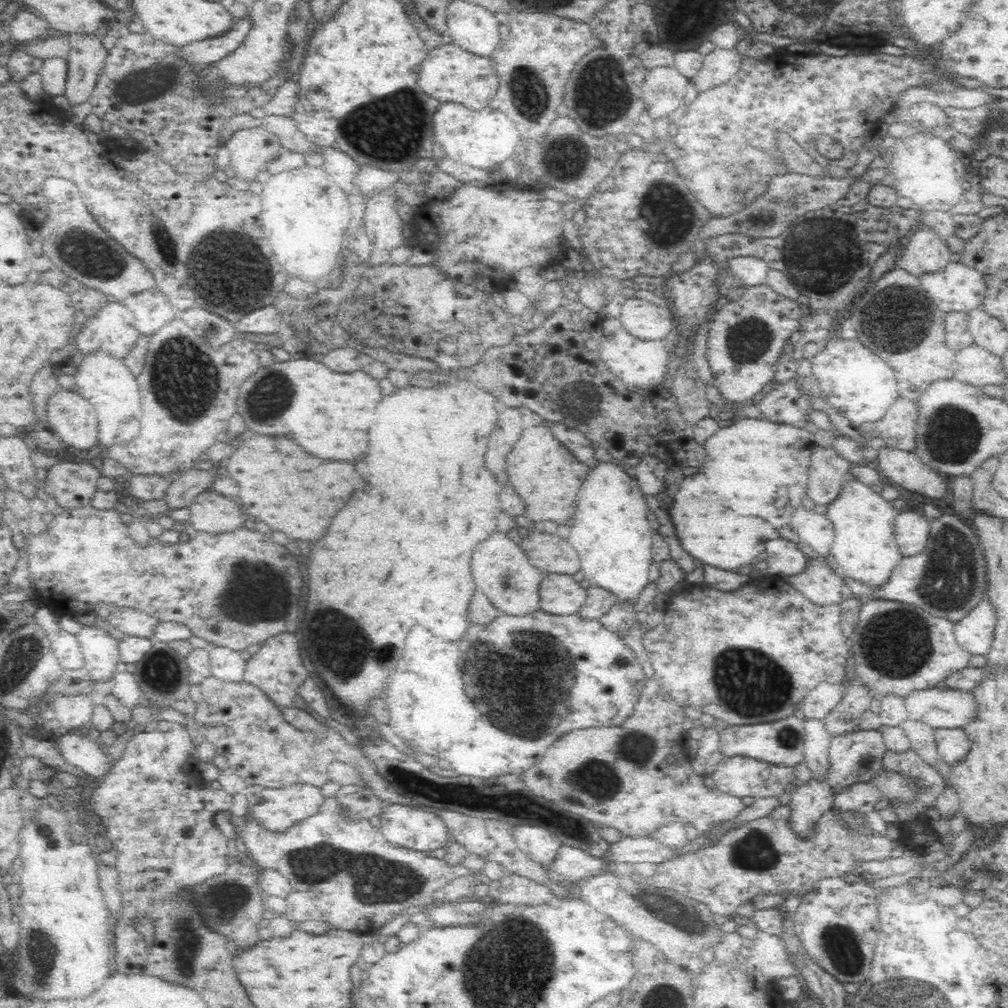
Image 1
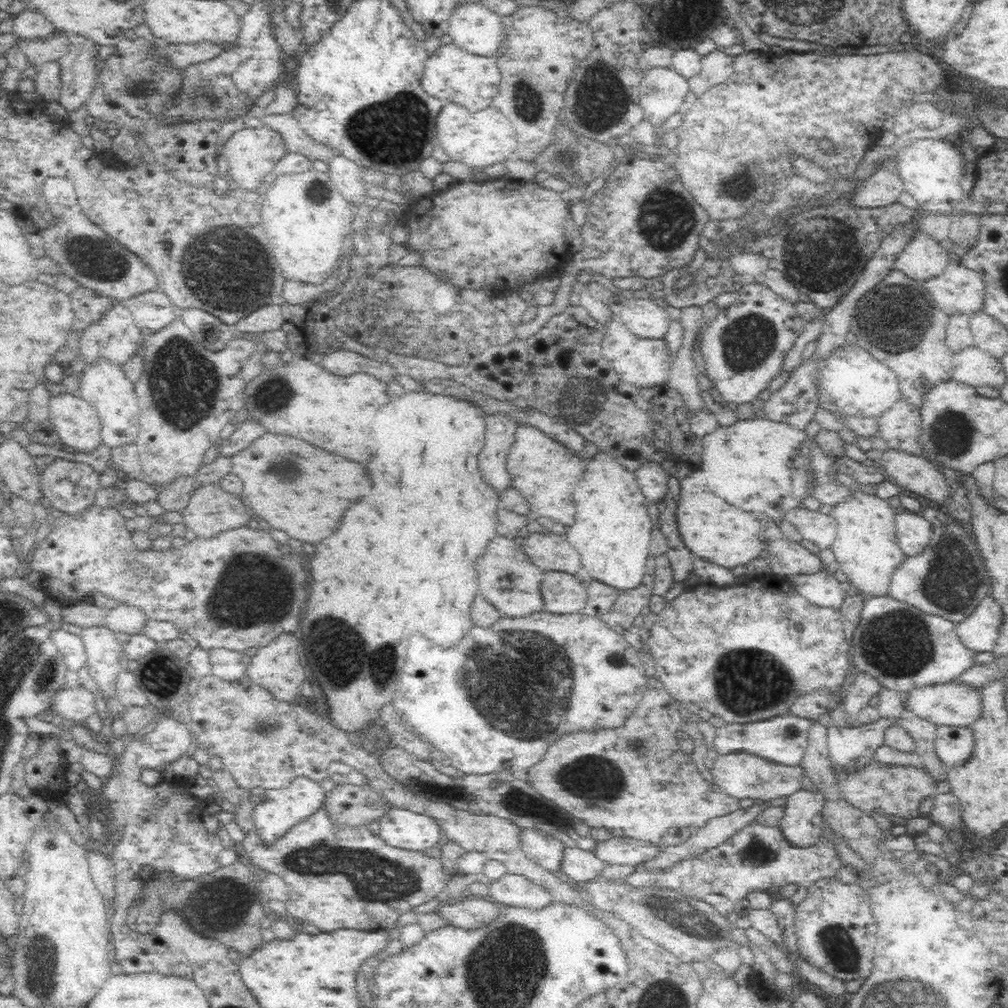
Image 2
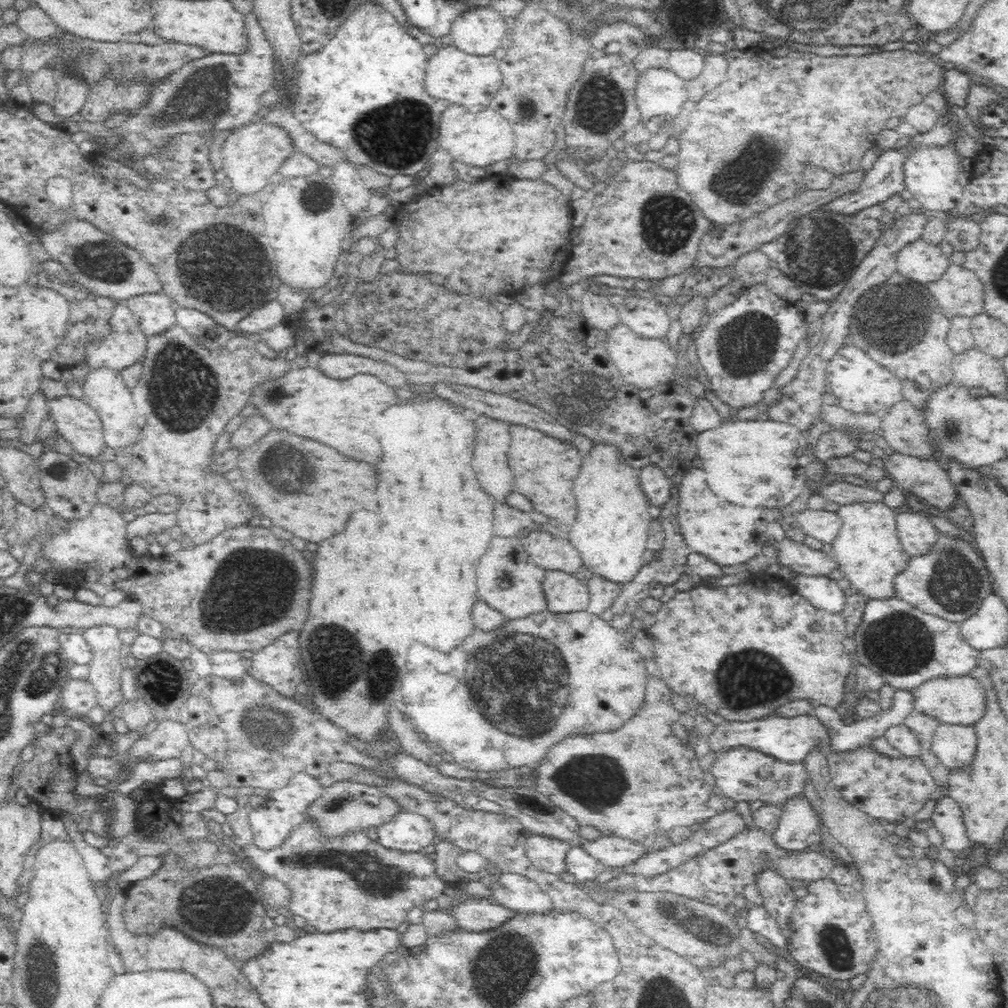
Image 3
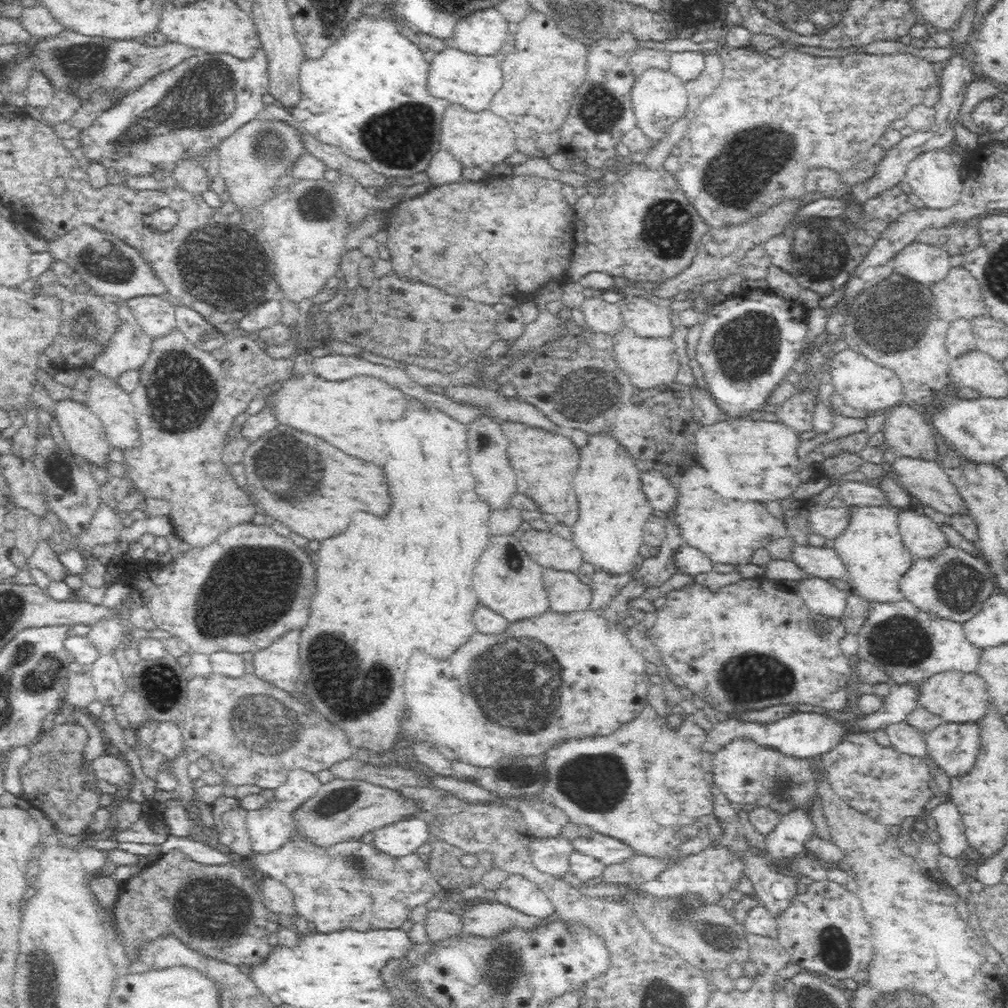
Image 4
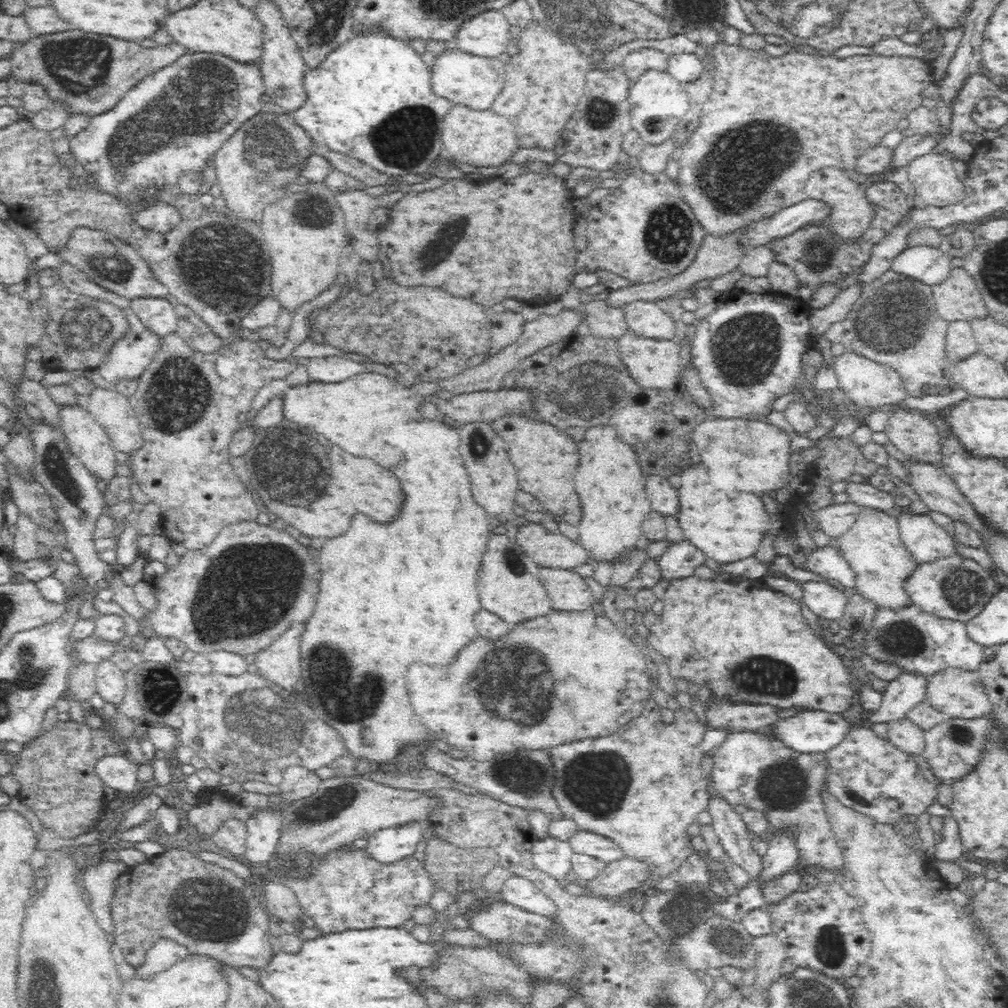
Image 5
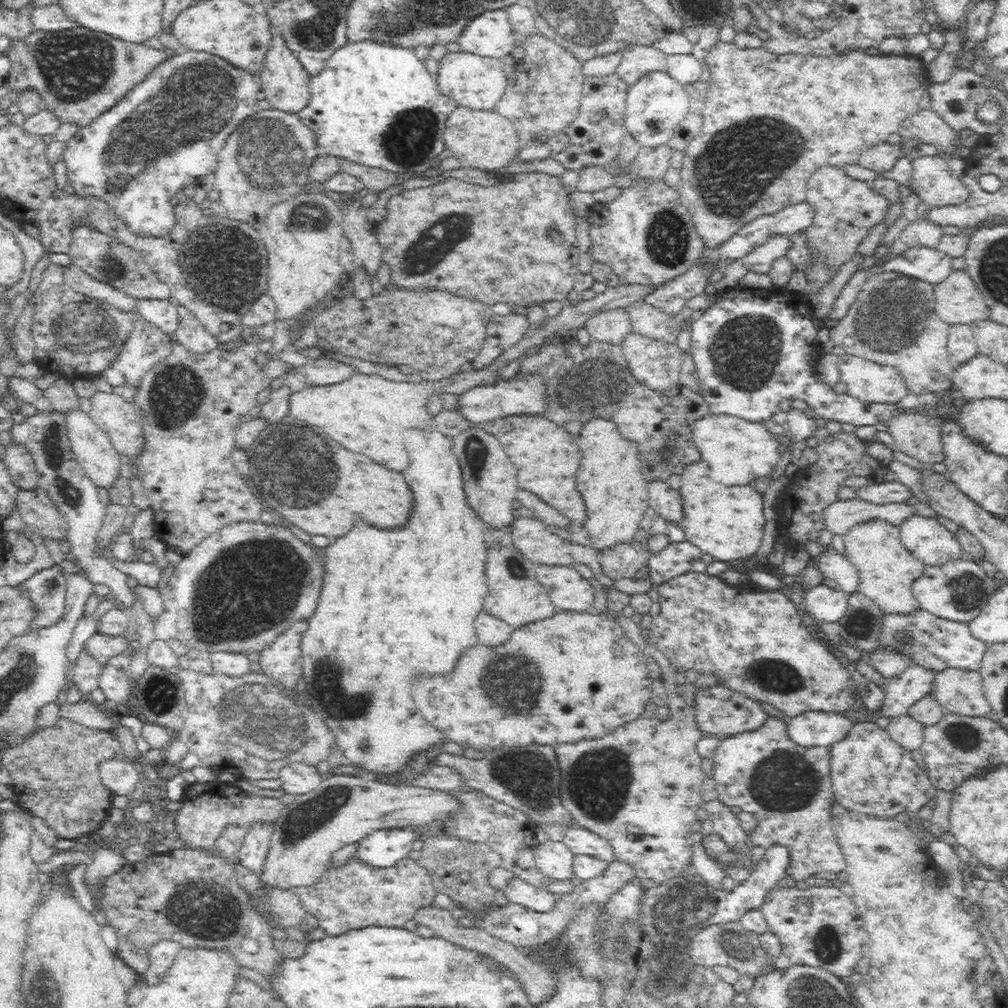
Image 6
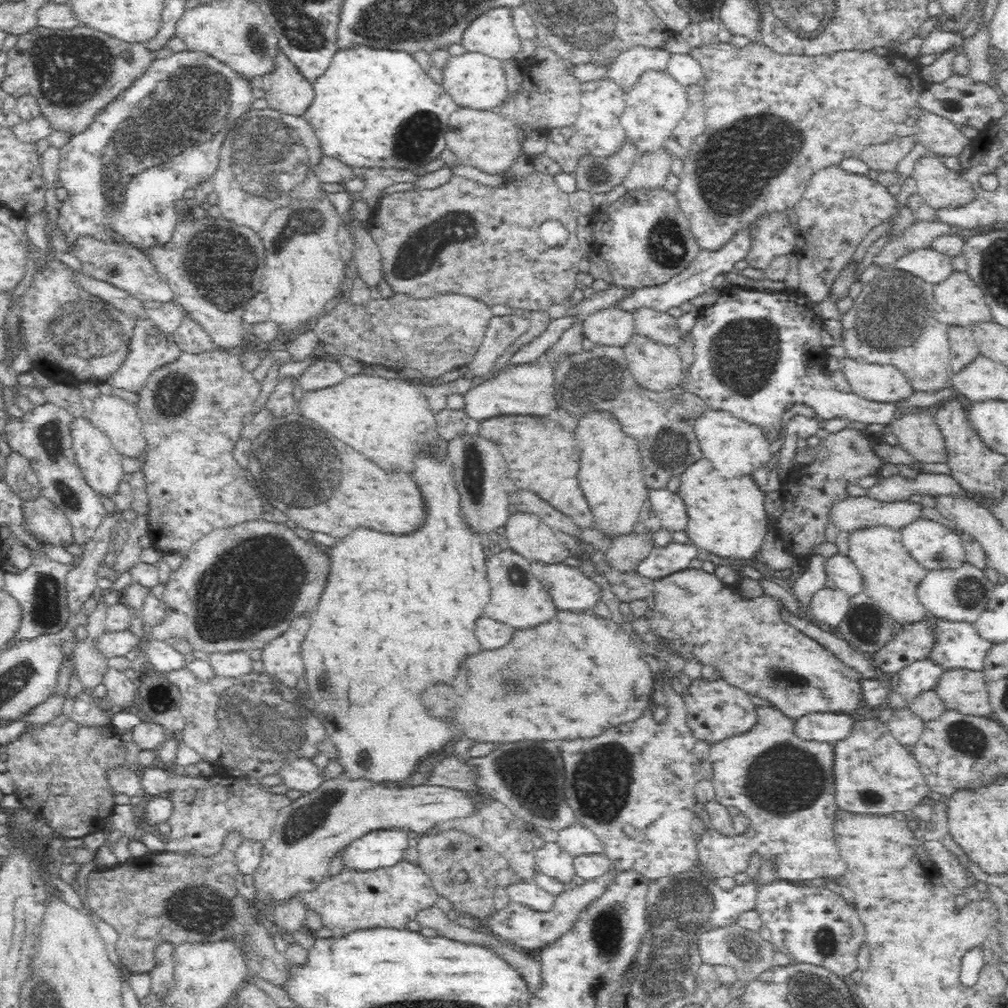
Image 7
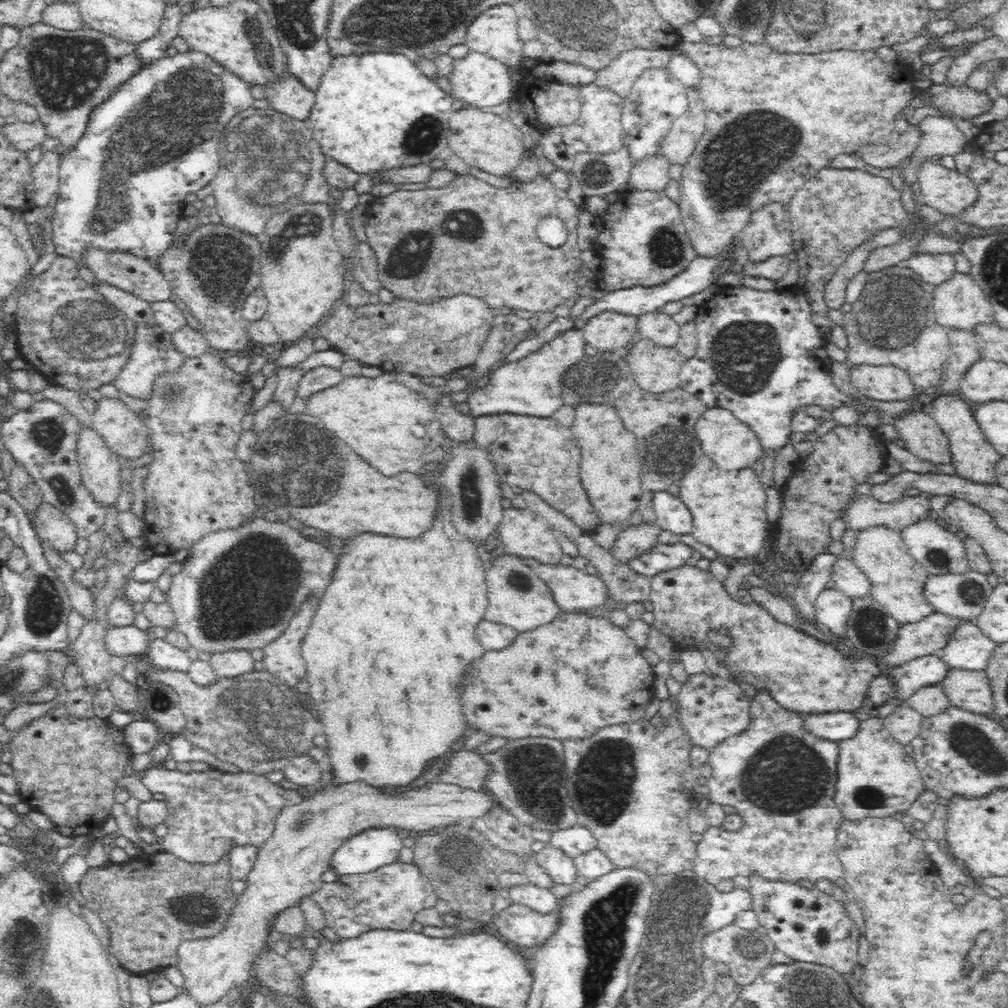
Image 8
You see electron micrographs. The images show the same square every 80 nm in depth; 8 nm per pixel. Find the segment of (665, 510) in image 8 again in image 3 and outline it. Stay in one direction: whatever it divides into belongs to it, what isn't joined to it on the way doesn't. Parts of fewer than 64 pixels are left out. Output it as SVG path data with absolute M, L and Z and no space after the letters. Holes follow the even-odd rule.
M648 464L638 470L638 482L652 508L659 508L670 498L670 480L656 464Z

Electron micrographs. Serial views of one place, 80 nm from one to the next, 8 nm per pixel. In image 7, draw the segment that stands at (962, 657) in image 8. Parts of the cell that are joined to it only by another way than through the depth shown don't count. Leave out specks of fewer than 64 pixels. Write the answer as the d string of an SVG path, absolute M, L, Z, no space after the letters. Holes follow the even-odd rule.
M931 616L925 617L921 622L924 620L932 621L932 637L934 637L931 647L924 656L926 660L931 660L942 669L982 670L984 656L992 644L978 636L972 623L949 622L937 617L933 620Z

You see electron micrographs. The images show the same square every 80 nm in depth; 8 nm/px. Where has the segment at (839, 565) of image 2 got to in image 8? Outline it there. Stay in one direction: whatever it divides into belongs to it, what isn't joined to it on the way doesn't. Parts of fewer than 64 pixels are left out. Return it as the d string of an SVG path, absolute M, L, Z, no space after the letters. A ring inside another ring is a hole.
M873 526L857 531L850 560L870 582L869 596L896 620L900 626L913 624L934 614L934 609L923 600L924 584L929 573L909 554L899 530Z

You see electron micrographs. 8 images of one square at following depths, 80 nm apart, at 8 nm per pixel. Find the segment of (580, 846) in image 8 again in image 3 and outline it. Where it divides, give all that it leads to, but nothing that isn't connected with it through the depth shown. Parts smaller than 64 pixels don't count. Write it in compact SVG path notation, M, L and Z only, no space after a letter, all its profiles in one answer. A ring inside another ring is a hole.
M602 835L593 842L586 842L582 848L595 856L604 866L618 868L640 860L649 850L640 842L632 842L618 836Z

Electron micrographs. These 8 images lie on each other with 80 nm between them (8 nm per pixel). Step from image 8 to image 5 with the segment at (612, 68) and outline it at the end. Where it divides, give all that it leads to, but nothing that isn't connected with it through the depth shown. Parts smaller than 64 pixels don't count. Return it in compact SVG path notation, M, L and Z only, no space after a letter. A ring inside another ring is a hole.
M640 48L631 51L623 58L624 72L628 74L630 88L632 84L648 70L667 72L667 55L654 48Z

